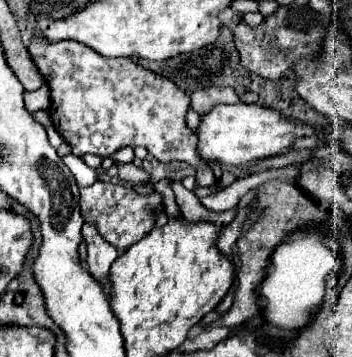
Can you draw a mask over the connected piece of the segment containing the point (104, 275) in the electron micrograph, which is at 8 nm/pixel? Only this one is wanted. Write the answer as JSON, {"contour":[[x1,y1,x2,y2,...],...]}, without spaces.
{"contour":[[83,224,83,238,87,240,87,266,89,266,89,274,99,280,105,290,111,290,111,282,109,282,109,268,113,264,113,260,117,258,117,250,103,242,101,236,95,232,95,228,91,224]]}

